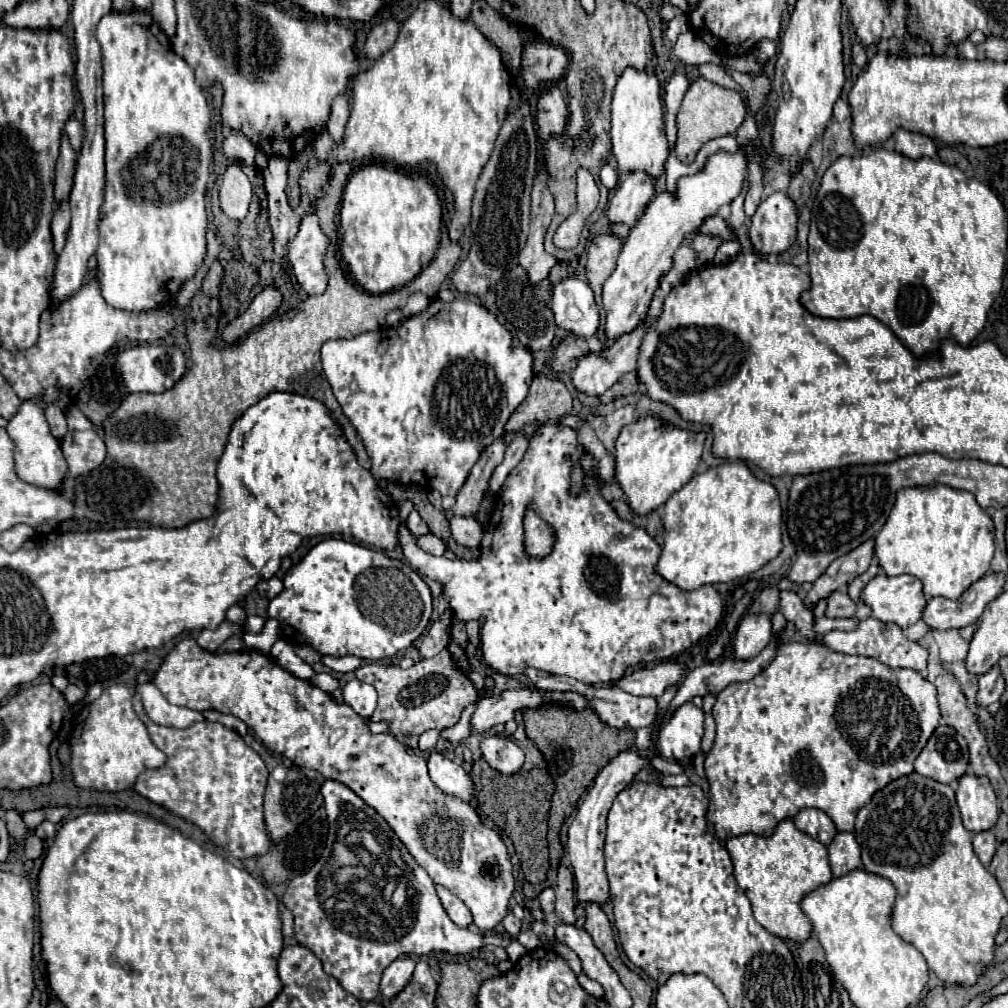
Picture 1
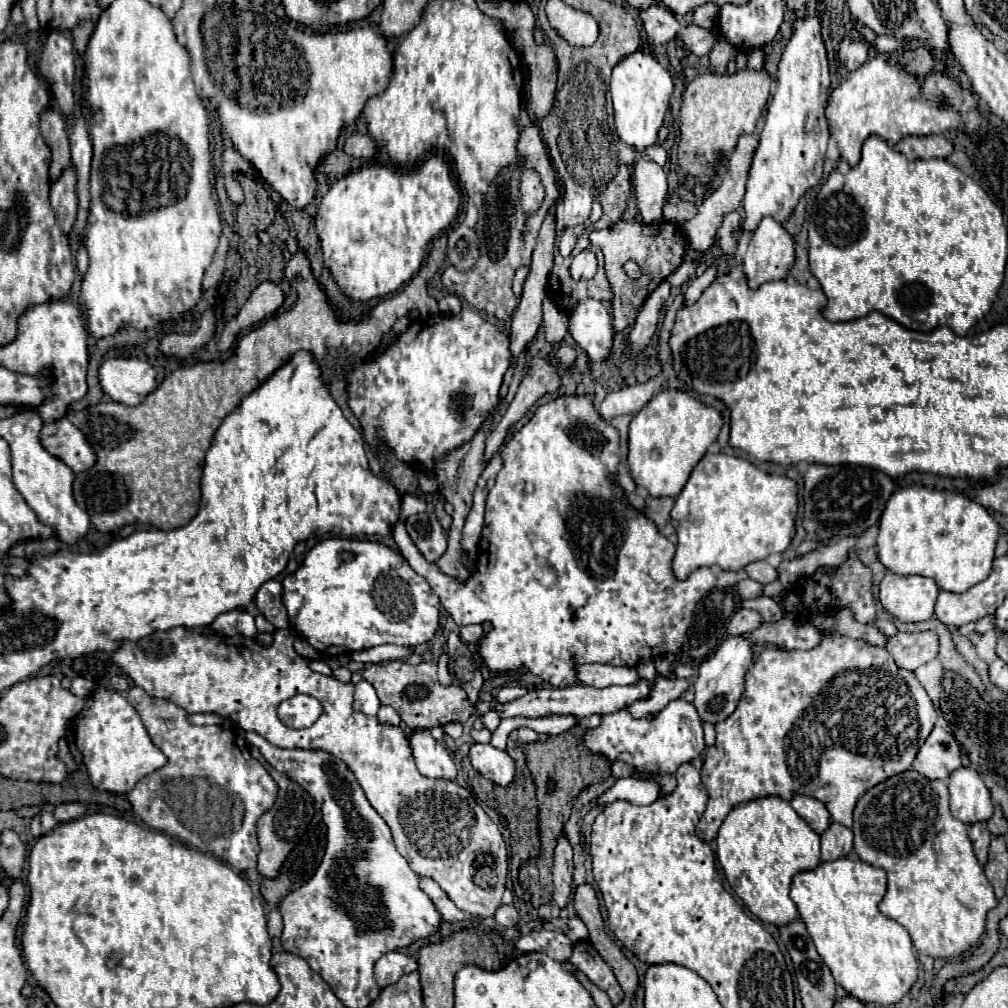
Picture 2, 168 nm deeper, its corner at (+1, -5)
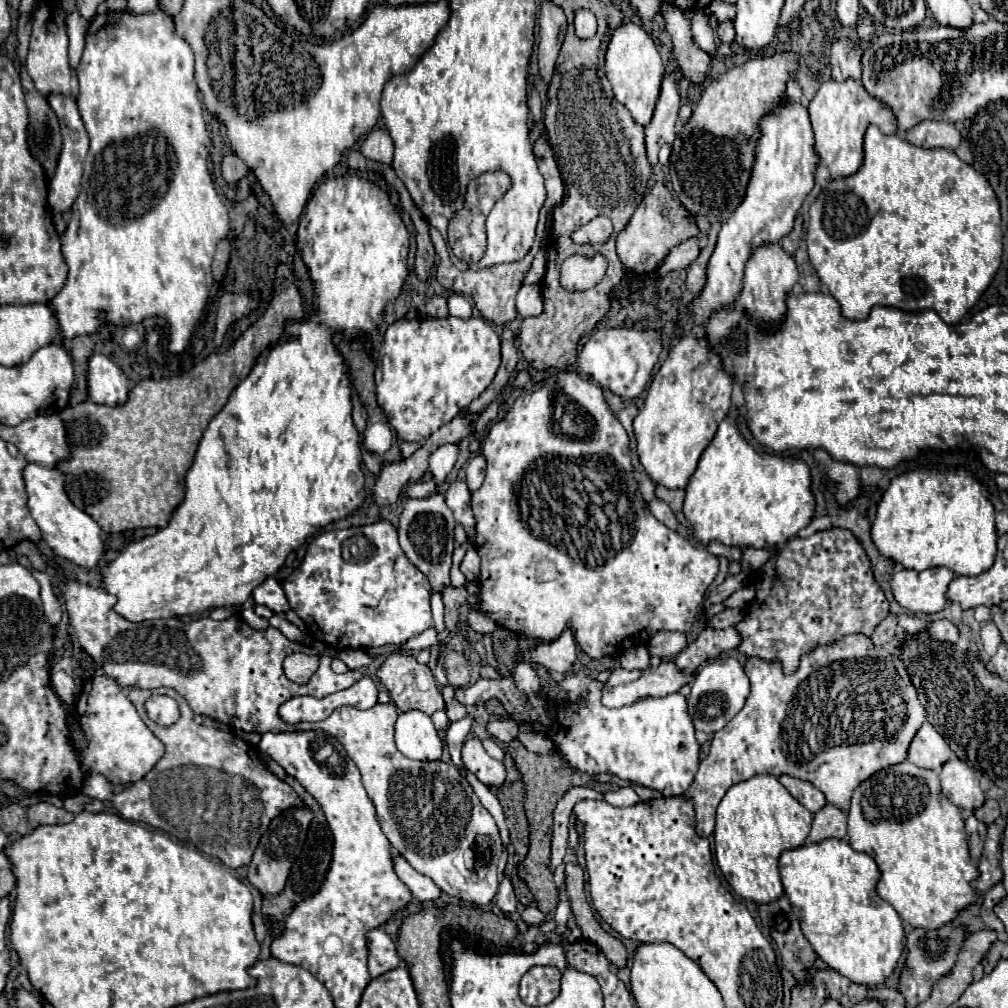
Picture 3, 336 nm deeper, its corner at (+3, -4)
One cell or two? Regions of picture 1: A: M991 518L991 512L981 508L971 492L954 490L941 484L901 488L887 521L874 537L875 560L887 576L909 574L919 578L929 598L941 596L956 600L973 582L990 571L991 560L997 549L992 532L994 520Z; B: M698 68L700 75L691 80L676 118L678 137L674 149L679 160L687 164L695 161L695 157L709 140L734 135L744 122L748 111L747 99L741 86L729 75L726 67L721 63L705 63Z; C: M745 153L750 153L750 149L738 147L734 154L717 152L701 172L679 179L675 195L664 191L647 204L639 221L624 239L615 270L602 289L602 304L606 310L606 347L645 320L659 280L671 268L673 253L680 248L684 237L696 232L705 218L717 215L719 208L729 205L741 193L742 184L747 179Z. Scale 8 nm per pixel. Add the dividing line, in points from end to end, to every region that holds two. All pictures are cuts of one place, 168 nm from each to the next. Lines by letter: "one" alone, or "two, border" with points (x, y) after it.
A: one
B: two, border (700, 75), (723, 87), (741, 92)
C: one

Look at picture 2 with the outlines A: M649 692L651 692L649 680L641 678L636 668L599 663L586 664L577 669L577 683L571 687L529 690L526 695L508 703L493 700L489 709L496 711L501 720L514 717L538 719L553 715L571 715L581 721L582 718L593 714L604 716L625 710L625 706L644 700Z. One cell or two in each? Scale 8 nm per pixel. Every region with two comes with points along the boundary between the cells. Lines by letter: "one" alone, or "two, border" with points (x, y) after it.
A: two, border (640, 677), (631, 685), (611, 685), (602, 688), (577, 682)

